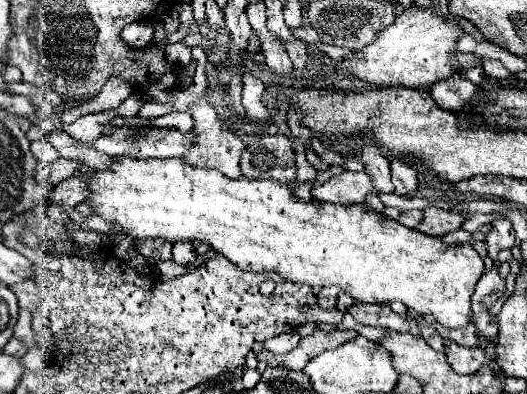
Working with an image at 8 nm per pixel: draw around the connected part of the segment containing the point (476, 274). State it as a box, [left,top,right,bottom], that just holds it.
[78,157,484,329]

